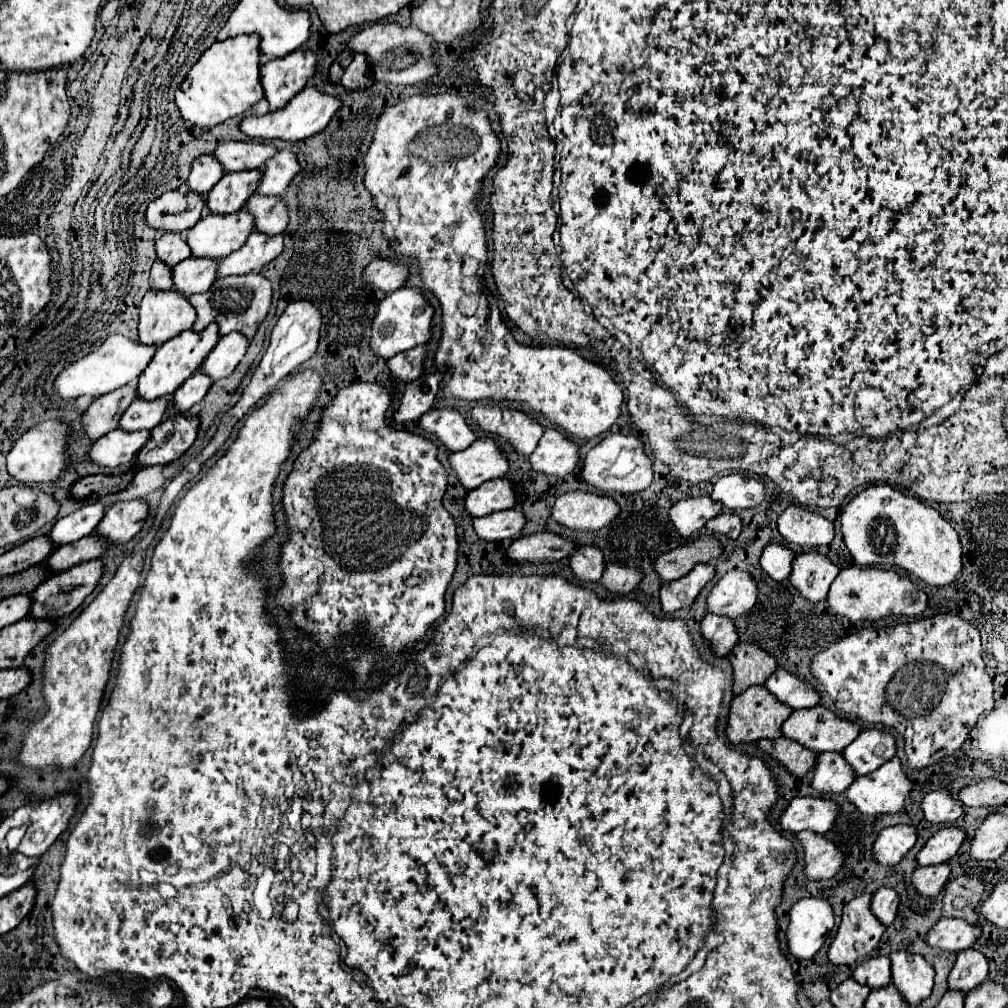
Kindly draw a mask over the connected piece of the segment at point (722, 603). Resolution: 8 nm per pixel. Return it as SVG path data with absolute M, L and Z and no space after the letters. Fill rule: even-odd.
M732 570L724 574L708 596L708 612L726 614L728 618L738 618L754 608L758 600L758 588L748 572Z

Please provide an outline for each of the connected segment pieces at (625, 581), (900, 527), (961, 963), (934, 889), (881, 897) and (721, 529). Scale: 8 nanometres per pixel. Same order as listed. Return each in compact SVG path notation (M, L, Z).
M608 564L604 574L602 574L602 584L606 586L606 590L610 590L612 594L628 594L632 592L640 580L644 578L642 568L634 568L634 566L620 566L620 564Z
M888 484L858 492L844 506L840 522L854 564L900 566L932 586L946 586L962 572L962 546L956 530L934 508Z
M968 948L958 952L956 964L948 978L948 986L962 992L970 992L982 980L986 980L986 976L988 976L988 958L980 950Z
M942 862L934 866L918 866L912 876L912 884L922 896L928 898L928 896L938 896L948 878L950 878L950 864Z
M880 888L872 898L872 912L878 916L878 920L884 922L884 926L890 926L896 918L900 898L892 888Z
M722 512L716 518L708 520L706 528L712 534L724 534L724 536L730 536L730 538L738 538L740 528L742 528L742 520L740 520L740 516L732 514L732 512Z

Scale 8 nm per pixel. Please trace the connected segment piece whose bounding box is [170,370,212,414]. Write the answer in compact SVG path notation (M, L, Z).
M196 372L196 374L192 374L178 390L176 390L176 394L174 394L174 406L172 406L172 414L176 414L176 412L188 412L196 402L200 402L204 396L206 396L206 392L208 392L208 388L212 386L212 378L208 376L208 374L204 374L204 372Z

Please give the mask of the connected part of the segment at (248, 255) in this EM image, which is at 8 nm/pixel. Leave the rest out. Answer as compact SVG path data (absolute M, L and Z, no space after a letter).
M252 232L246 244L220 260L220 276L238 276L248 272L260 272L266 264L278 258L284 250L284 236L268 236Z

